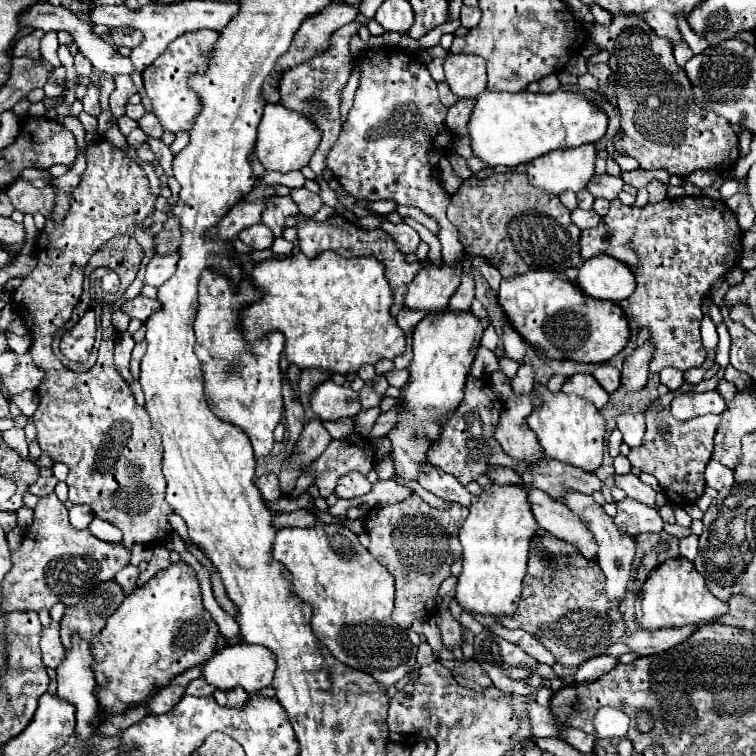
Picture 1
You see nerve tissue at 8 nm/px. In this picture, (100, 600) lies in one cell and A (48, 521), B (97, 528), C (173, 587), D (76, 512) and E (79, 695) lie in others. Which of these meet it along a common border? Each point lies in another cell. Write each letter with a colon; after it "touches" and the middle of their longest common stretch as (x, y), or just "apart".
A: touches (88, 590)
B: apart
C: touches (108, 618)
D: apart
E: touches (79, 638)

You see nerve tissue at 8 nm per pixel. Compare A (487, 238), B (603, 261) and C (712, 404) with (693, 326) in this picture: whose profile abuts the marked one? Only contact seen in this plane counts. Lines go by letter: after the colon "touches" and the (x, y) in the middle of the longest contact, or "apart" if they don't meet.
A: touches (579, 247)
B: touches (621, 262)
C: apart

